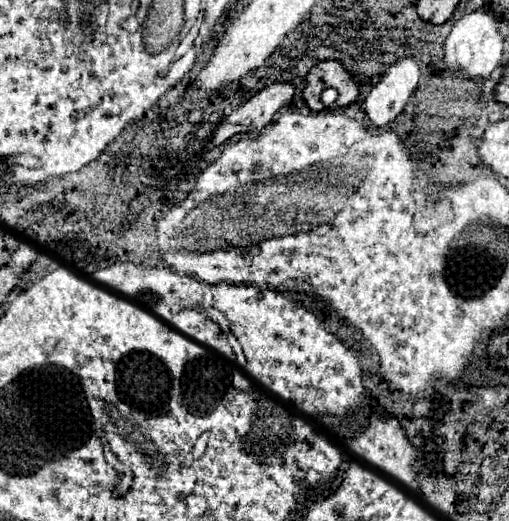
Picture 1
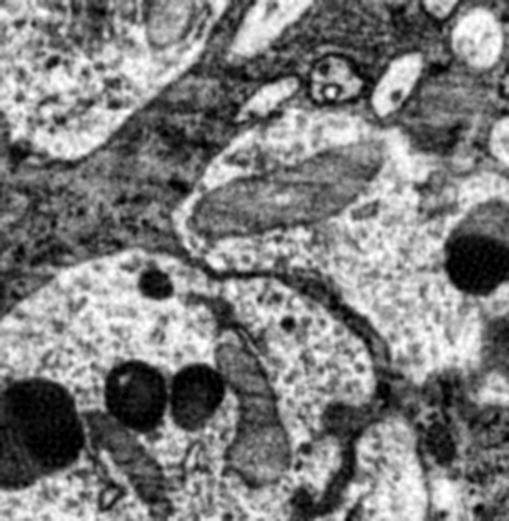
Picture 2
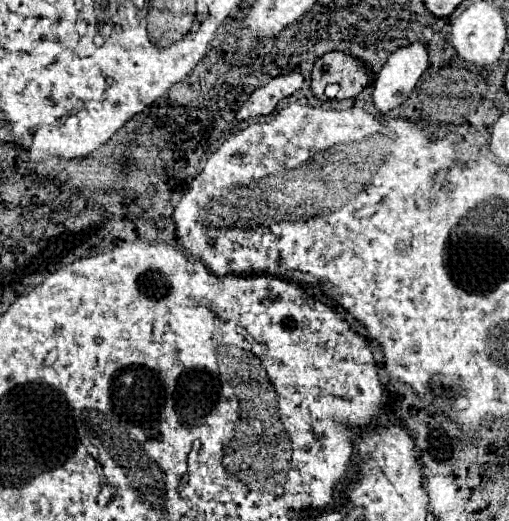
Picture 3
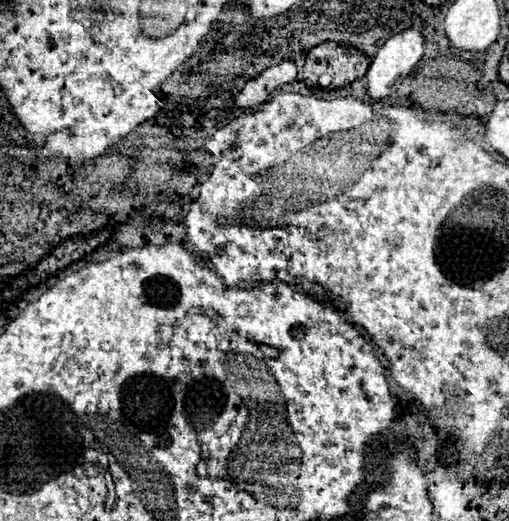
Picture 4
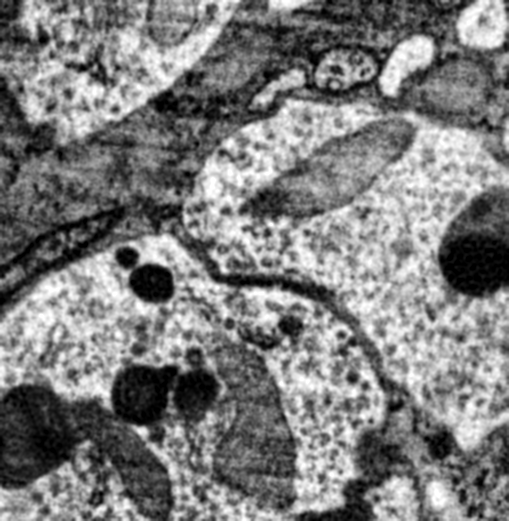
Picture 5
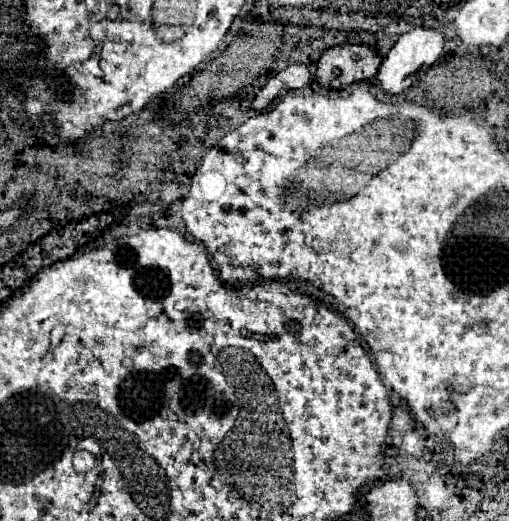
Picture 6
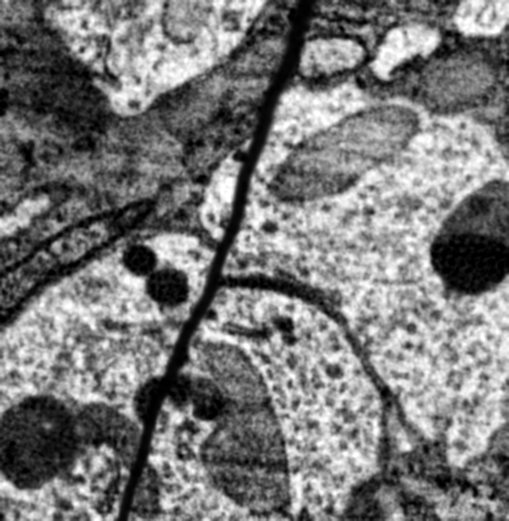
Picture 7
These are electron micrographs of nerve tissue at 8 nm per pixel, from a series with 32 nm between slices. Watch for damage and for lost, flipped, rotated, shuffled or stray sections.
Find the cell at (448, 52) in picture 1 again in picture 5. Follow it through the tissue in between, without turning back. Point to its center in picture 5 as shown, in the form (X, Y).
(483, 25)

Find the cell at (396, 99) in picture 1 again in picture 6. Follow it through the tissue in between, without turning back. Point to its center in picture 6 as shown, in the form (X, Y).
(418, 49)

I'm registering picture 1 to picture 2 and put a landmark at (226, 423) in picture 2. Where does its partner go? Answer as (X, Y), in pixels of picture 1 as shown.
(236, 409)

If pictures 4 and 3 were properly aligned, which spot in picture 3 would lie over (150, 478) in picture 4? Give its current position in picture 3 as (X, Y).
(142, 471)

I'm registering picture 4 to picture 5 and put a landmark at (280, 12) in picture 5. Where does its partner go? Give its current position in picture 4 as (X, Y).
(272, 5)

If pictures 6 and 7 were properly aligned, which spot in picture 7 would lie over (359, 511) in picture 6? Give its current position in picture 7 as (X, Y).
(352, 509)

